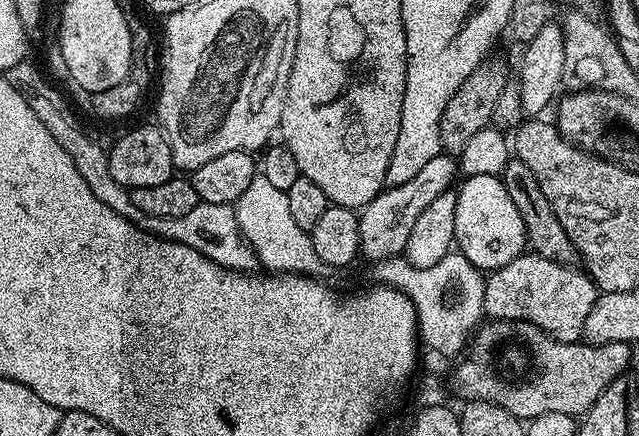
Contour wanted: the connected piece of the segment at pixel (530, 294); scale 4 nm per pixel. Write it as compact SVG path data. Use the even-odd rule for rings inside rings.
M532 252L521 254L515 260L511 260L511 264L492 271L485 279L485 286L483 308L486 319L530 322L543 332L547 332L556 342L582 341L583 324L587 322L587 316L599 297L596 284L584 269L578 268L576 265L564 266L555 260L547 260Z

